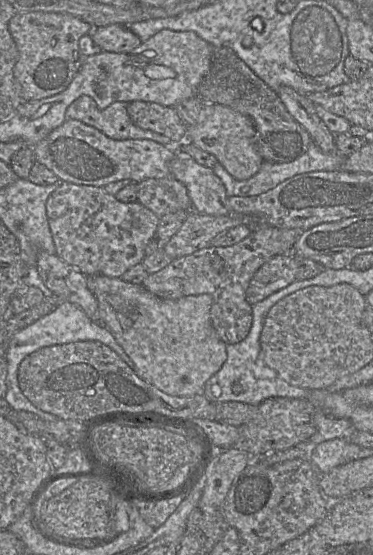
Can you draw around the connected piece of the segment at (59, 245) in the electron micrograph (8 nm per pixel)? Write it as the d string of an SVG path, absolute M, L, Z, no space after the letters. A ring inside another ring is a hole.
M59 182L58 188L46 203L49 226L53 236L56 255L84 275L121 277L133 266L142 263L146 247L157 231L160 218L138 201L124 203L109 194L104 187Z

